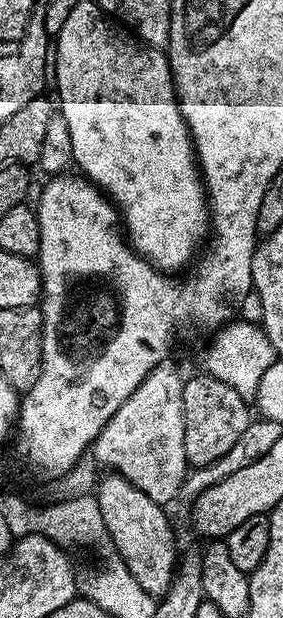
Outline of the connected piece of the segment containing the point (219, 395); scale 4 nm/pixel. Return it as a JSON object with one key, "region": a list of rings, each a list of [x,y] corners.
{"region":[[[198,372],[195,378],[187,377],[183,381],[182,399],[184,400],[184,456],[187,467],[190,468],[210,465],[231,451],[232,444],[243,435],[252,421],[252,410],[247,399],[242,398],[240,392],[236,392],[236,388],[228,388],[224,380],[214,378],[205,372]]]}

